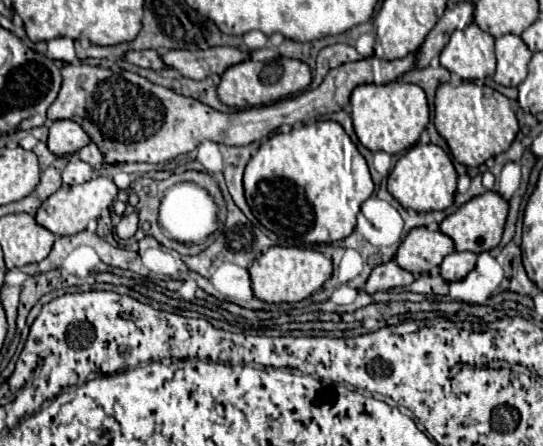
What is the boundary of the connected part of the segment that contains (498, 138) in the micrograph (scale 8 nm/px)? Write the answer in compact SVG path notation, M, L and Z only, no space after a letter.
M462 82L458 86L440 84L434 100L434 124L454 160L464 166L480 166L488 158L508 150L520 130L512 102L498 90L476 82Z

